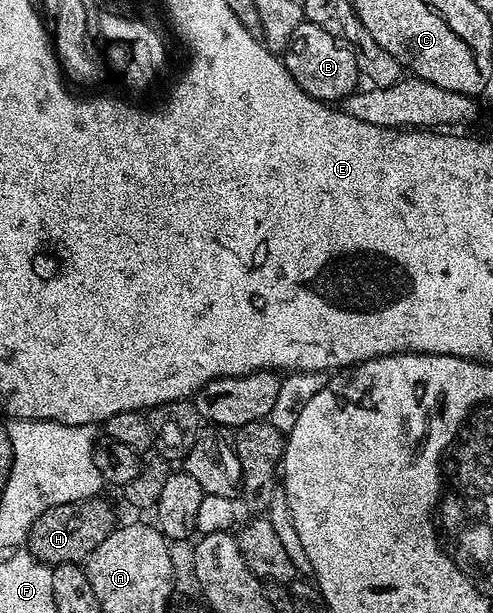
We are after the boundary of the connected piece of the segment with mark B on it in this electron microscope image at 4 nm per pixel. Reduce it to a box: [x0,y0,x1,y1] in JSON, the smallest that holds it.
[282,23,362,102]

